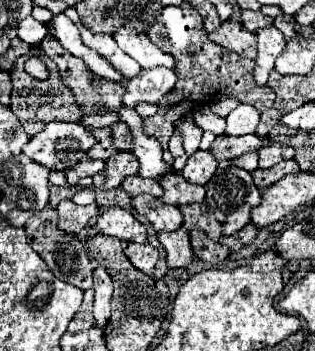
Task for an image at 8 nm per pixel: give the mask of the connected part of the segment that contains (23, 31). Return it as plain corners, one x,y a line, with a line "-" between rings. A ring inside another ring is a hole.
27,16
21,24
19,24
19,30
17,30
17,36
27,42
27,44
41,44
43,38
47,36
47,26
37,22
33,16

